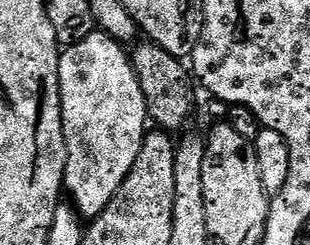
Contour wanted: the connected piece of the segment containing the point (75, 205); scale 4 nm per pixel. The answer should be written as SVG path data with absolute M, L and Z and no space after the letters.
M94 31L87 39L68 46L59 63L63 135L69 156L64 192L72 208L85 219L99 216L111 203L123 179L135 167L147 132L143 91L130 54L121 49L122 42Z

